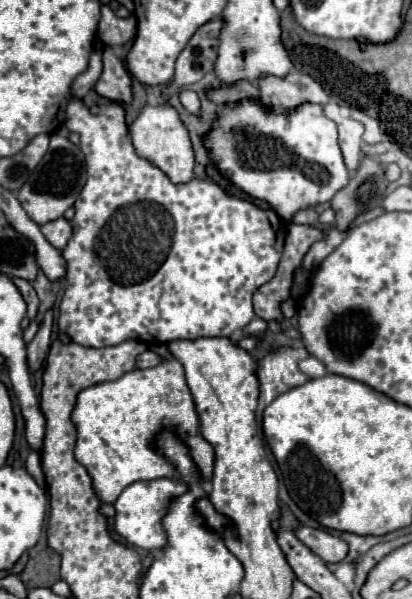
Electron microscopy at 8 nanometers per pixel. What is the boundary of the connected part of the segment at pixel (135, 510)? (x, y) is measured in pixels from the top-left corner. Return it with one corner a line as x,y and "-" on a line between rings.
158,478
150,482
134,482
130,484
120,498
116,500
116,518
114,526
120,536
124,536
130,544
146,548
146,550
158,550
164,548
164,528
160,520
164,518
164,512
168,512
172,500
176,496
182,496
188,492
188,486
184,482
176,482
170,478

